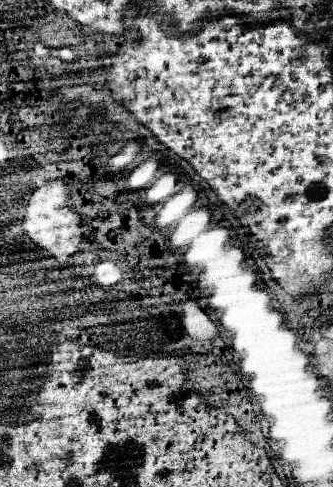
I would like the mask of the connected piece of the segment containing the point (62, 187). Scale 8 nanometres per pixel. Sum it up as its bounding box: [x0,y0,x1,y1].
[23,179,83,259]

